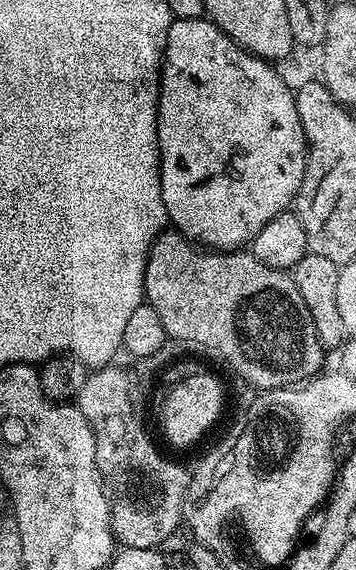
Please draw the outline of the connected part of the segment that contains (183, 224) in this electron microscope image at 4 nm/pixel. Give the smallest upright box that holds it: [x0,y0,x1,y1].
[157,16,307,250]

